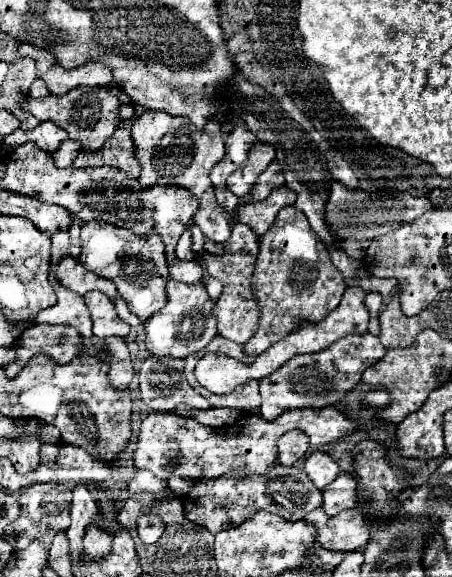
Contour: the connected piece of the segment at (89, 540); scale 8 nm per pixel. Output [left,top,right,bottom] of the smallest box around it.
[81,525,113,561]

